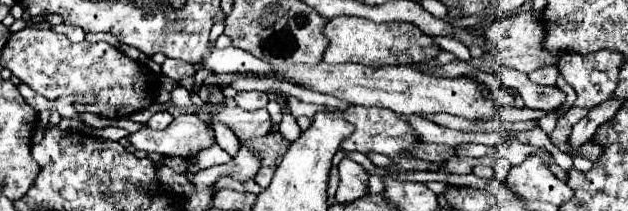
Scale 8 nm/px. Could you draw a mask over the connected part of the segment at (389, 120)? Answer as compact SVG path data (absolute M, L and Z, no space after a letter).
M349 106L345 112L343 112L345 120L351 122L355 126L353 134L347 136L343 142L341 142L341 148L343 150L355 150L355 152L379 152L379 154L385 154L389 158L395 160L395 166L389 166L391 172L405 172L405 170L431 170L431 172L447 172L441 164L433 164L433 162L425 162L425 160L419 160L419 158L405 158L401 156L403 150L407 150L411 144L417 142L417 136L413 132L413 128L407 124L405 116L403 114L397 114L397 112L391 112L391 110L385 110L385 108L367 108L367 106Z

